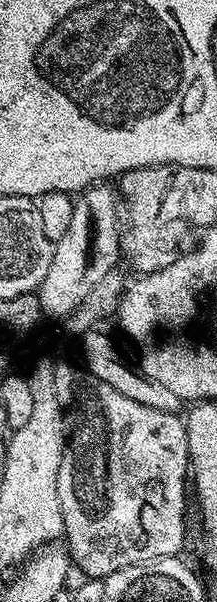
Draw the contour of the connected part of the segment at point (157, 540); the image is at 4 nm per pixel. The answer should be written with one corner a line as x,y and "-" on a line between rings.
110,383
98,385
94,395
88,395
88,409
86,413
90,417
98,417
100,421
92,421
98,427
86,429
92,433
76,433
74,439
66,439
64,442
64,454
62,455
61,466
58,468
58,502
61,503
62,519
64,520
63,536
66,538
66,548
73,566
76,565
84,572
83,576
88,579
103,579
114,571
122,571
122,567
131,565
141,565
154,559
163,557
175,557
184,545
184,481
190,477
190,462
188,460
188,444
186,443
186,427
184,417
179,412
167,413
166,411
154,411
154,407
144,407
142,403
134,403
134,399
126,399
126,395
118,395
118,391
104,391
108,389

